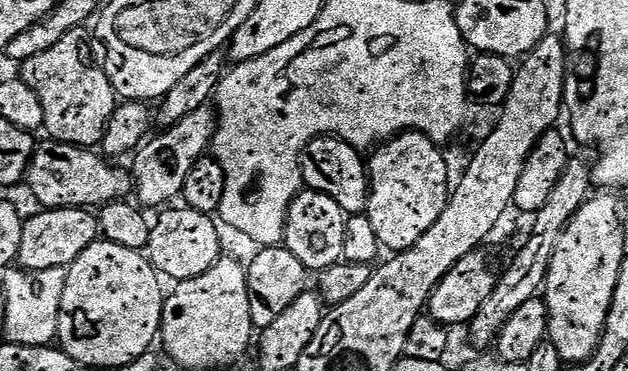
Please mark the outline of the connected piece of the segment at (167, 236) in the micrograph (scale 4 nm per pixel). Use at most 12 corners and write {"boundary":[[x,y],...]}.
{"boundary":[[164,208],[145,251],[178,283],[222,258],[210,214]]}

